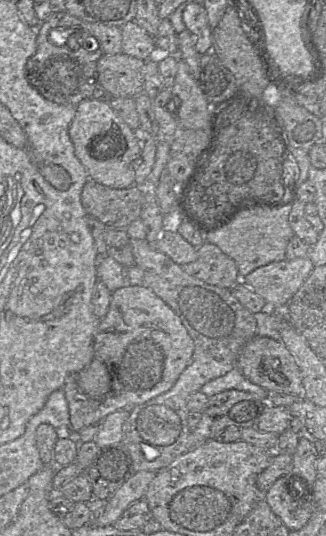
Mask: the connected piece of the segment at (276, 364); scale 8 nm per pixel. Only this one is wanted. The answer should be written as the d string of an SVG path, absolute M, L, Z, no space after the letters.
M255 336L241 350L237 368L249 381L268 391L303 397L300 368L294 356L281 341Z

